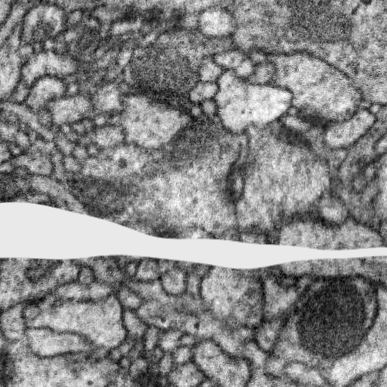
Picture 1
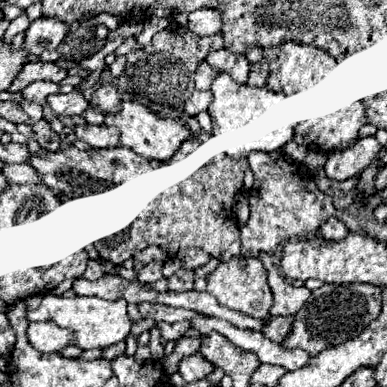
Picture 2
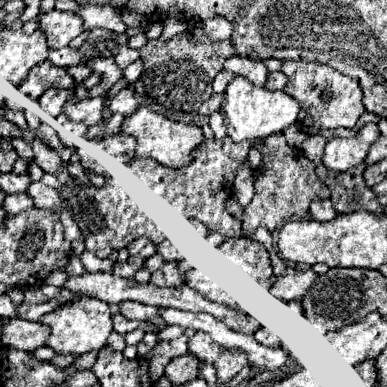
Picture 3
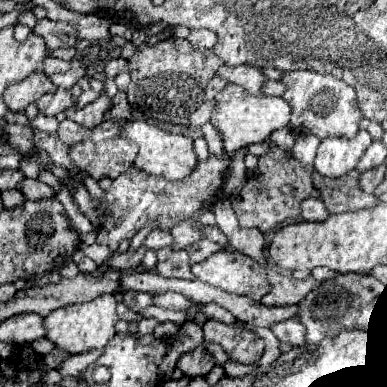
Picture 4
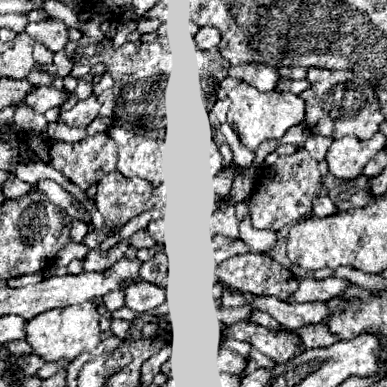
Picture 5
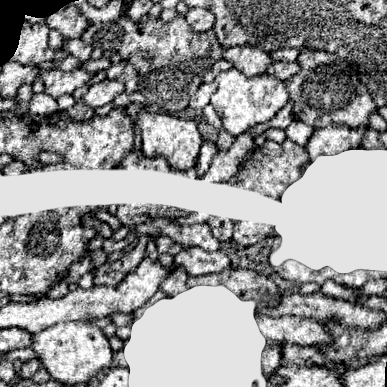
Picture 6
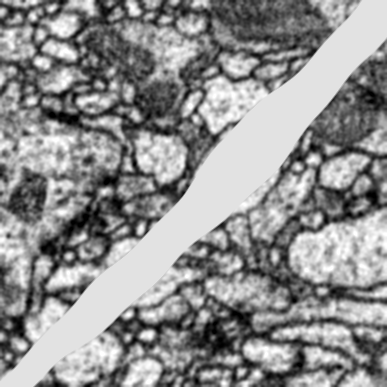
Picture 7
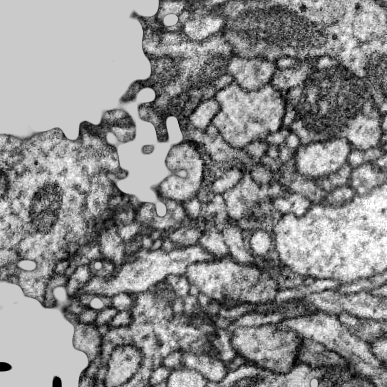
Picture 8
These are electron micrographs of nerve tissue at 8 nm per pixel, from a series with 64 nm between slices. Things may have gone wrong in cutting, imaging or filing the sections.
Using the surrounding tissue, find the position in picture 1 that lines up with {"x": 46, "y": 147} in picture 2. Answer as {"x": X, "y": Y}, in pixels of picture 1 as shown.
{"x": 59, "y": 157}

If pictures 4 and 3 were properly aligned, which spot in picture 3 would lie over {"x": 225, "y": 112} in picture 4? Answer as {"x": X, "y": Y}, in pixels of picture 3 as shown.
{"x": 234, "y": 104}

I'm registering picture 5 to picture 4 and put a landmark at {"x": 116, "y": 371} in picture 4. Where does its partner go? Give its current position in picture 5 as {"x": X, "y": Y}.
{"x": 102, "y": 372}

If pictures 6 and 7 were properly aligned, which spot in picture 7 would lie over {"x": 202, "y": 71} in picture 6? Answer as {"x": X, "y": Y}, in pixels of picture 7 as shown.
{"x": 191, "y": 78}

